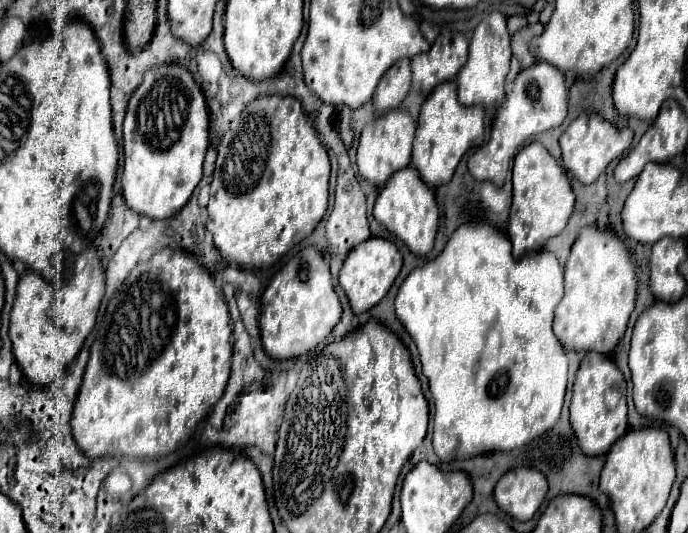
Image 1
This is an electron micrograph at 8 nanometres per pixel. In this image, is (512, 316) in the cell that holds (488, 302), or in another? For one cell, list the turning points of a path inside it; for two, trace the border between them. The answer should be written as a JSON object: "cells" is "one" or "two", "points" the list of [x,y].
{"cells":"one","points":[[493,301]]}

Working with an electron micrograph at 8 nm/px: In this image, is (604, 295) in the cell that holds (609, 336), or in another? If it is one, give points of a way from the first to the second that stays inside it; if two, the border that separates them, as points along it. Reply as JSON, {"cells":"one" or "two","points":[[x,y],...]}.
{"cells":"one","points":[[614,323]]}

